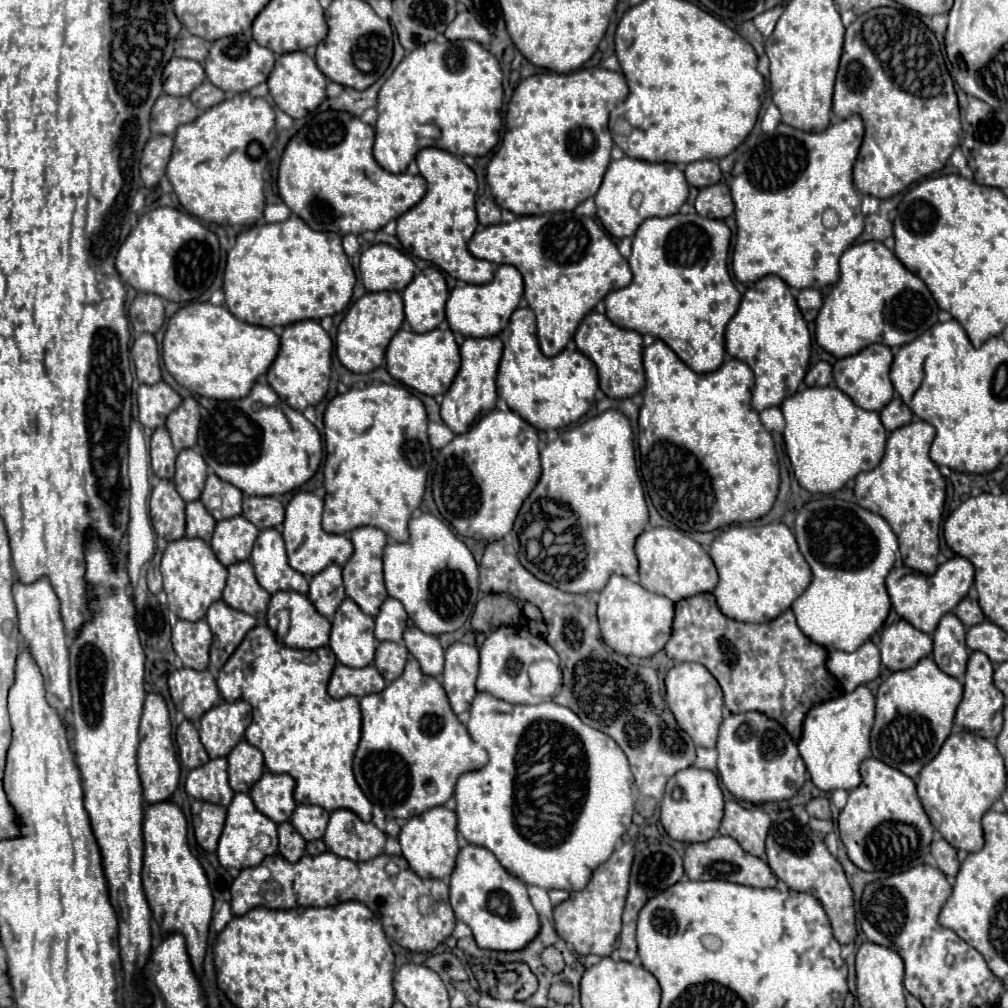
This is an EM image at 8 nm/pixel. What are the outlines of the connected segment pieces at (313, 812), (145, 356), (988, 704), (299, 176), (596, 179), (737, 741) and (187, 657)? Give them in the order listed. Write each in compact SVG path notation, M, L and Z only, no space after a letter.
M298 805L292 815L292 825L306 841L314 841L322 839L328 825L328 817L330 813L318 805Z
M142 333L134 345L132 345L132 359L136 365L136 377L140 383L154 385L160 381L160 357L158 357L158 345L154 335Z
M974 651L970 655L964 681L964 699L956 711L956 725L962 729L980 731L998 711L1002 711L1004 695L994 687L992 671L994 667L984 653Z
M366 109L360 119L344 111L324 111L316 113L286 145L278 167L278 191L290 211L312 229L338 235L380 231L390 219L398 219L424 197L424 177L394 175L374 161L374 129L370 127L374 123L374 109Z
M600 67L578 69L568 75L542 73L524 79L508 103L506 133L500 149L488 163L486 181L500 205L514 215L542 215L552 211L572 211L588 197L594 197L610 165L612 135L608 129L610 109L628 97L628 85L622 73Z
M750 711L726 717L720 725L716 749L717 770L710 771L718 777L719 785L724 783L736 800L750 803L784 801L792 799L804 785L806 767L796 743L778 721L764 713Z
M178 619L172 631L172 647L182 659L184 667L202 671L208 669L208 651L212 645L212 633L204 619L200 621L182 621Z

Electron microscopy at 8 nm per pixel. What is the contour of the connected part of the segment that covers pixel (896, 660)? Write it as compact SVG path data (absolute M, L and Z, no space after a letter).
M900 619L884 629L880 643L882 663L890 671L910 669L922 657L932 653L932 637Z

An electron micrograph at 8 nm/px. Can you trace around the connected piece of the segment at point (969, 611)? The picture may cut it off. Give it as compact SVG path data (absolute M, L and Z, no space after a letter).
M964 597L964 599L958 603L958 607L954 609L954 615L956 615L966 627L978 625L978 623L982 623L982 621L986 619L984 613L982 613L982 609L980 609L980 605L978 605L978 601L972 601L972 599L968 599L968 597Z

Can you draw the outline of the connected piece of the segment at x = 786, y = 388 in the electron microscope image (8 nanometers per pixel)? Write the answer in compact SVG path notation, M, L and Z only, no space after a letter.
M776 275L762 277L744 293L738 313L726 327L726 351L734 359L746 361L754 371L756 385L752 391L752 407L758 413L780 405L790 393L796 393L798 385L804 381L810 359L810 331L806 321L812 323L820 307L822 295L818 289L802 289L796 305L790 287Z

